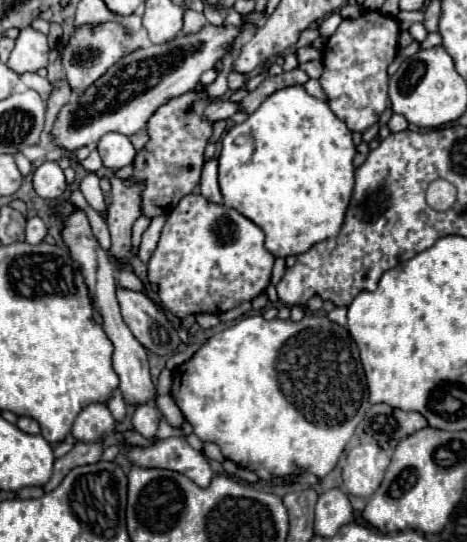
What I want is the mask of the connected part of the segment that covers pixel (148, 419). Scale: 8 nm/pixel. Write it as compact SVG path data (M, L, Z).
M139 405L133 413L133 429L137 433L141 433L143 437L155 437L159 427L159 411L155 409L155 405Z

